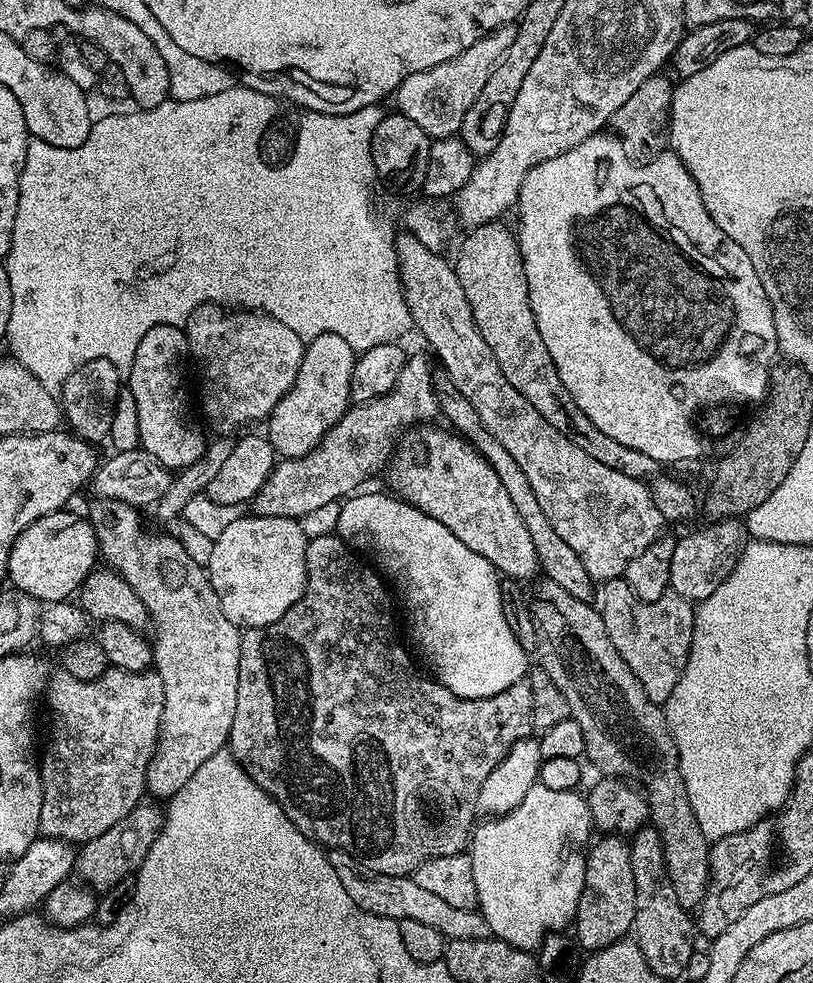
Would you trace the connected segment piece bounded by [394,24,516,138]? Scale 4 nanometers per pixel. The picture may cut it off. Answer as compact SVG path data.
M516 24L498 26L498 30L478 38L474 46L466 46L466 50L450 58L450 62L442 62L425 72L410 74L396 87L394 93L394 101L400 107L397 108L399 115L422 126L422 130L426 130L426 134L433 138L457 135L462 126L462 118L466 118L466 110L474 106L490 74L502 66L502 58L506 58L506 50L510 50L515 33Z

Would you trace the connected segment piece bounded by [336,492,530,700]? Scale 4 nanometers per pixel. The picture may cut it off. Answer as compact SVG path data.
M380 492L360 495L353 494L340 504L336 532L349 548L359 550L383 573L394 592L396 587L395 595L398 600L400 595L408 615L408 636L416 643L421 658L432 667L431 675L456 696L467 700L502 694L514 682L525 679L530 656L518 642L514 630L510 630L500 593L502 580L495 566L486 562L482 554L474 554L466 542L458 542L442 522L405 500L392 494L383 496Z

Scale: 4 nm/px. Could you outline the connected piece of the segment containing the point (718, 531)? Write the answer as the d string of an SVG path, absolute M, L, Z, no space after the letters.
M729 518L705 523L705 528L679 537L674 546L674 558L670 558L670 588L690 602L710 598L722 582L734 570L738 558L744 552L746 524L743 519Z

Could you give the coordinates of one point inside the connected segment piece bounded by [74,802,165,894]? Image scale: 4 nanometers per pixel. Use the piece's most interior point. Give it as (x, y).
(101, 863)

